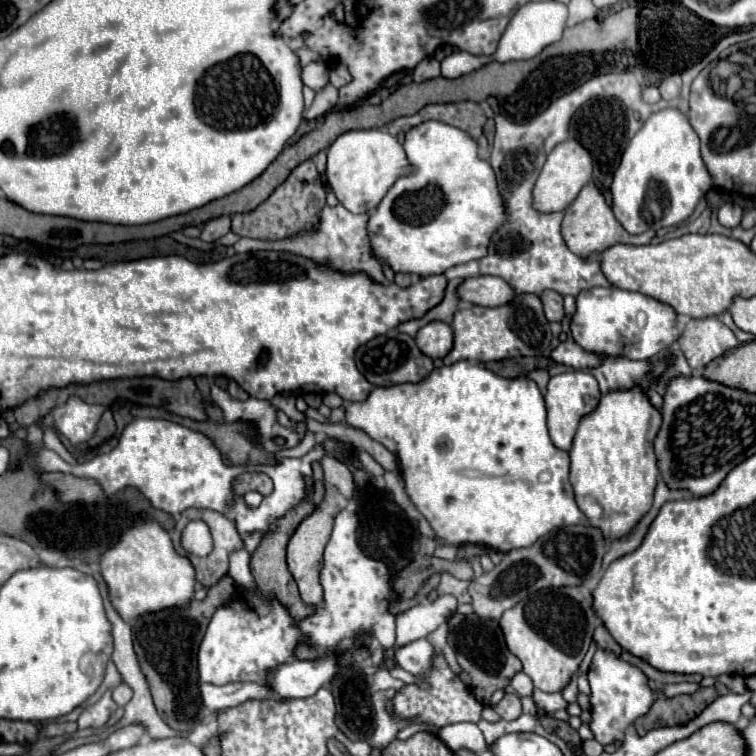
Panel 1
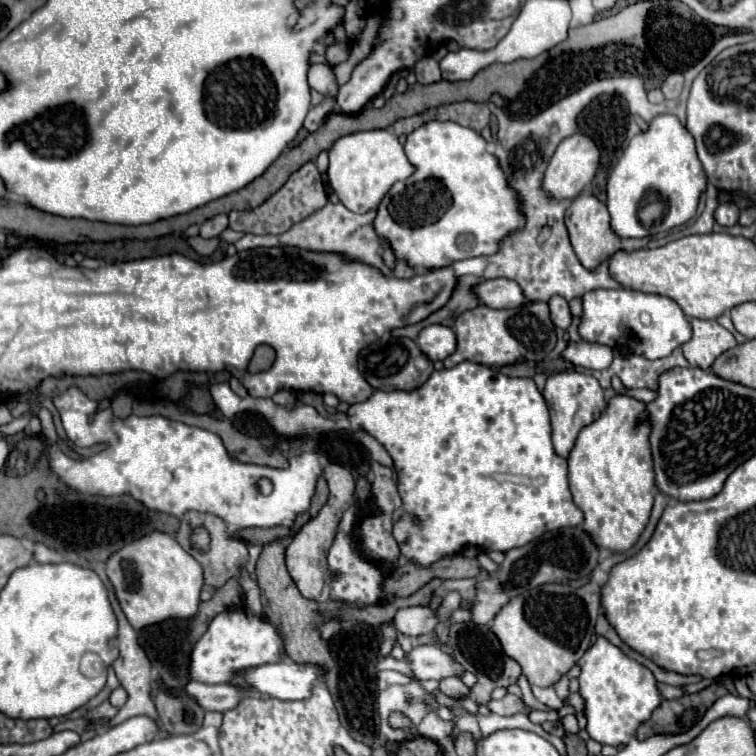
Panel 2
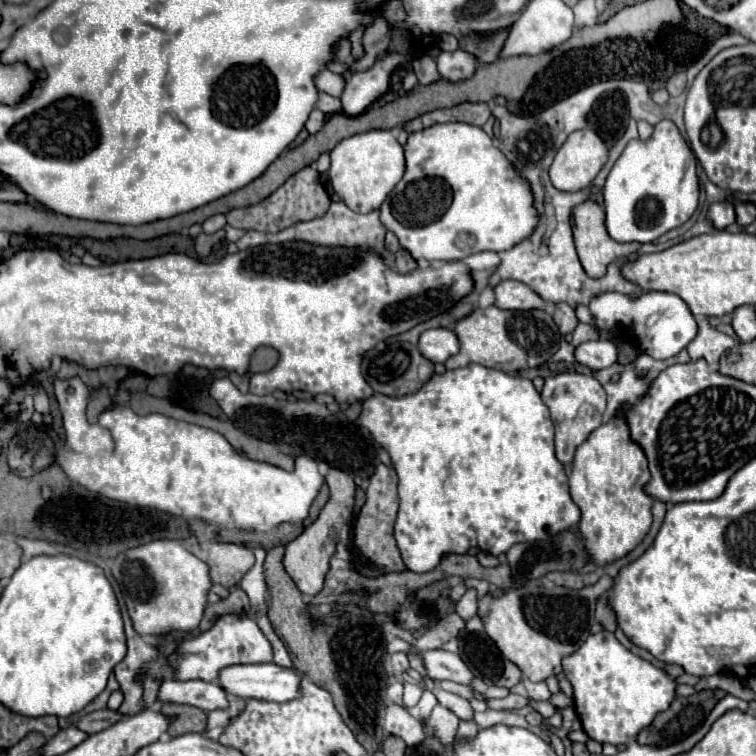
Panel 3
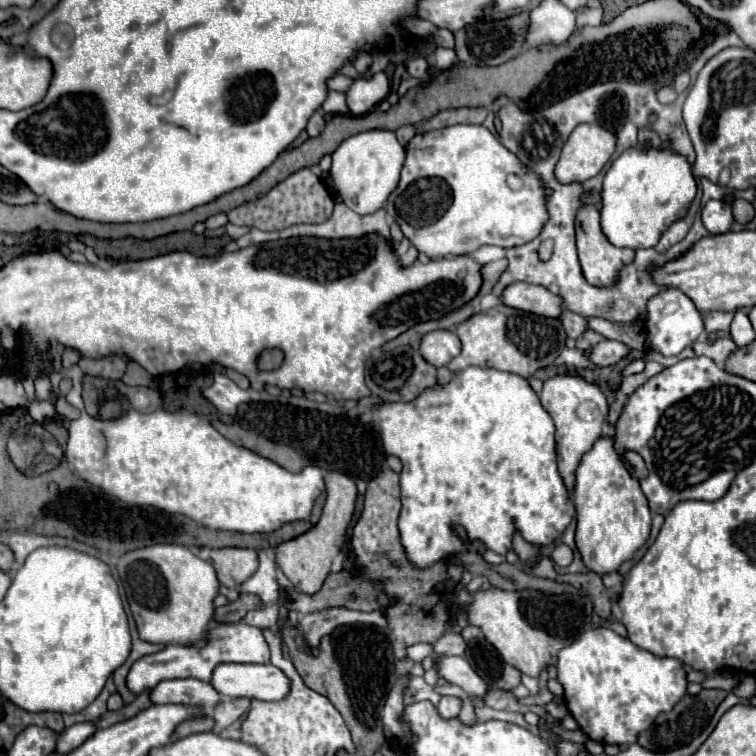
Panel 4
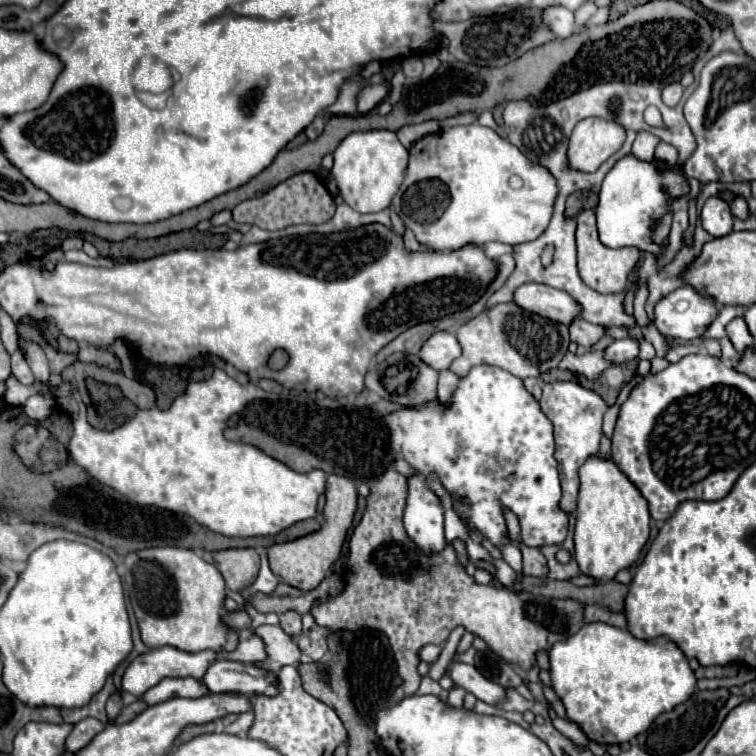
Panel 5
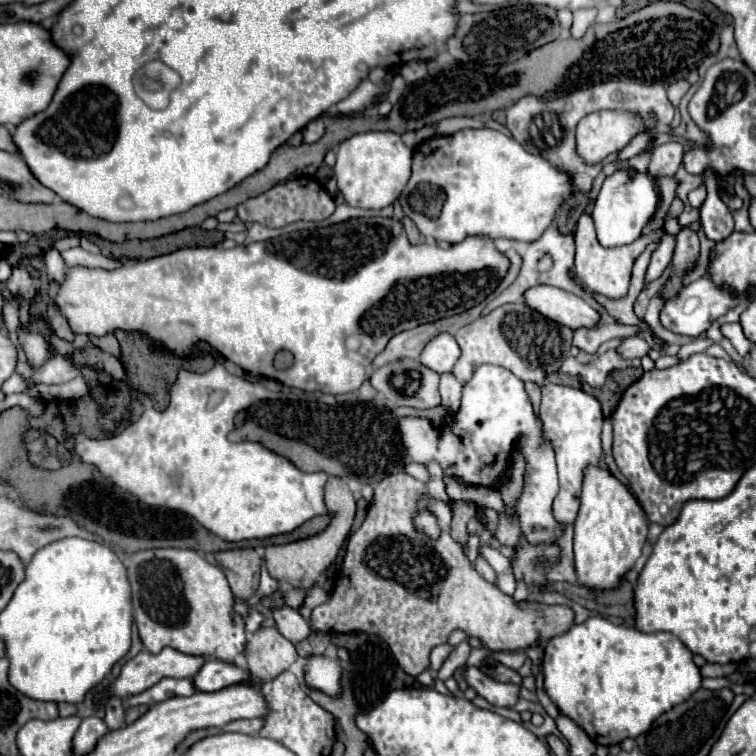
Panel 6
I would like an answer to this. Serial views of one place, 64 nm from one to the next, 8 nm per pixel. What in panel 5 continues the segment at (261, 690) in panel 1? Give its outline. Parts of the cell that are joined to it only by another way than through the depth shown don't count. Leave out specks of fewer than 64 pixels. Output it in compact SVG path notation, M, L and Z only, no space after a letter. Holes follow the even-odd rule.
M164 678L160 684L150 688L142 698L144 702L160 704L164 700L172 700L174 696L178 698L196 698L196 696L208 696L208 688L204 688L204 682L194 680L194 678Z

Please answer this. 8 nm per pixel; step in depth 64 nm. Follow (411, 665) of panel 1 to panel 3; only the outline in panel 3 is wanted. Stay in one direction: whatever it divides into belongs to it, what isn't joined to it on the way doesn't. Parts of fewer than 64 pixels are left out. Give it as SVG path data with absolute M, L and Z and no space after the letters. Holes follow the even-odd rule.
M426 650L426 652L418 652L418 656L422 658L422 664L426 668L424 676L432 678L434 682L454 680L460 684L470 684L474 678L458 654L446 650Z

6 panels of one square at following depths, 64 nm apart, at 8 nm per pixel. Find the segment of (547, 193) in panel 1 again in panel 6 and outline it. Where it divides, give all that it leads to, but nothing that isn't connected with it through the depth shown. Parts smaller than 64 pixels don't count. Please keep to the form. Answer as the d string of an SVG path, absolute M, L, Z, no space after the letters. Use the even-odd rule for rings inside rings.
M592 112L578 122L576 128L576 152L578 156L594 166L608 154L622 150L644 124L638 116L626 112Z

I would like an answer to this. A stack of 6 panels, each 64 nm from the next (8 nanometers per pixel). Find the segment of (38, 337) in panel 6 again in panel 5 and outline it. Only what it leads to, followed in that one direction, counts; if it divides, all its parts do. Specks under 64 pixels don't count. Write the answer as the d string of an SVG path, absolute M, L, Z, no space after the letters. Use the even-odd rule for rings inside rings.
M28 340L28 342L24 344L24 350L26 350L26 360L28 360L30 368L32 368L32 374L34 374L36 382L38 382L38 384L48 386L50 370L48 370L48 360L46 360L44 350L40 348L40 344L36 344L36 342Z

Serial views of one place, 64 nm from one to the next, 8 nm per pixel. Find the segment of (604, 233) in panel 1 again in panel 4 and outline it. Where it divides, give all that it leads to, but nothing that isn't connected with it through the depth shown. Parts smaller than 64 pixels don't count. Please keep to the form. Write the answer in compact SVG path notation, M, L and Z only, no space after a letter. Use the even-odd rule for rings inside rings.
M582 206L578 210L578 226L576 226L576 244L578 256L582 264L584 278L594 286L610 286L614 284L616 270L624 262L634 260L632 248L616 248L608 244L600 228L600 212L594 206Z

